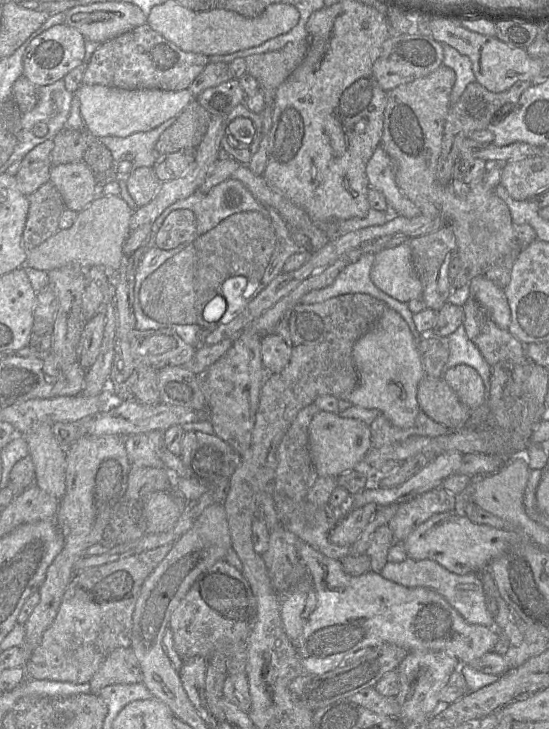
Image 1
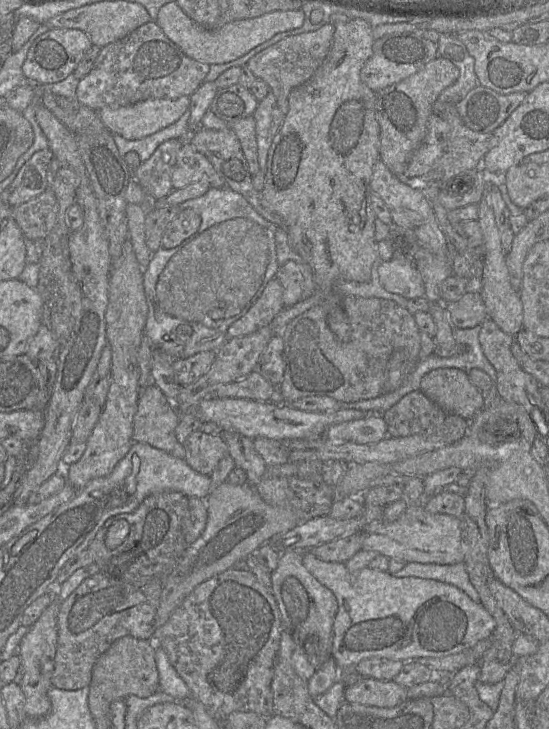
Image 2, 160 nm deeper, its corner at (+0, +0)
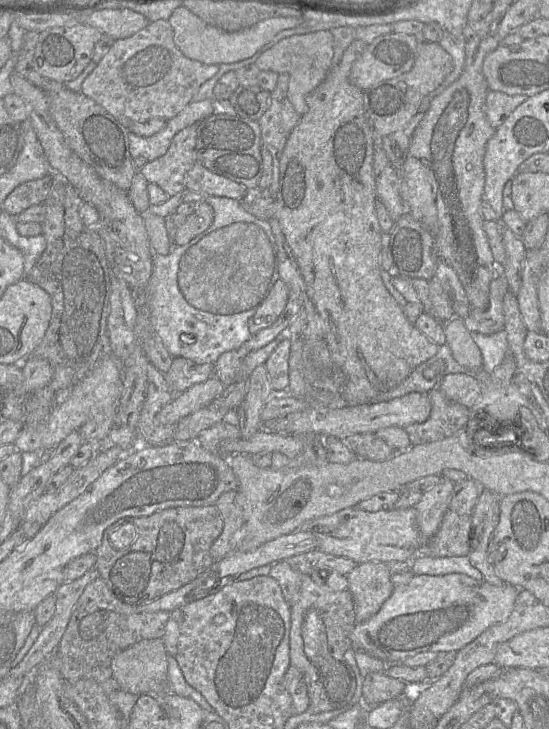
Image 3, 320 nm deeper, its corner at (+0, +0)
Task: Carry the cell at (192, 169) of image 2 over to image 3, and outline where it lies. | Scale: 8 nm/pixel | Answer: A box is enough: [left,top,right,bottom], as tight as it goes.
[185,161,248,201]

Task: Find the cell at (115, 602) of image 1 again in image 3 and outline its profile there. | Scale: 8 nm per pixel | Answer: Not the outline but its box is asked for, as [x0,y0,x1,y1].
[56,576,170,682]

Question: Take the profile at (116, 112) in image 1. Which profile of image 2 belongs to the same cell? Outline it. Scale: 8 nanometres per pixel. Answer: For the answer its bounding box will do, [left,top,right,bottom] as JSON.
[98,96,189,140]

